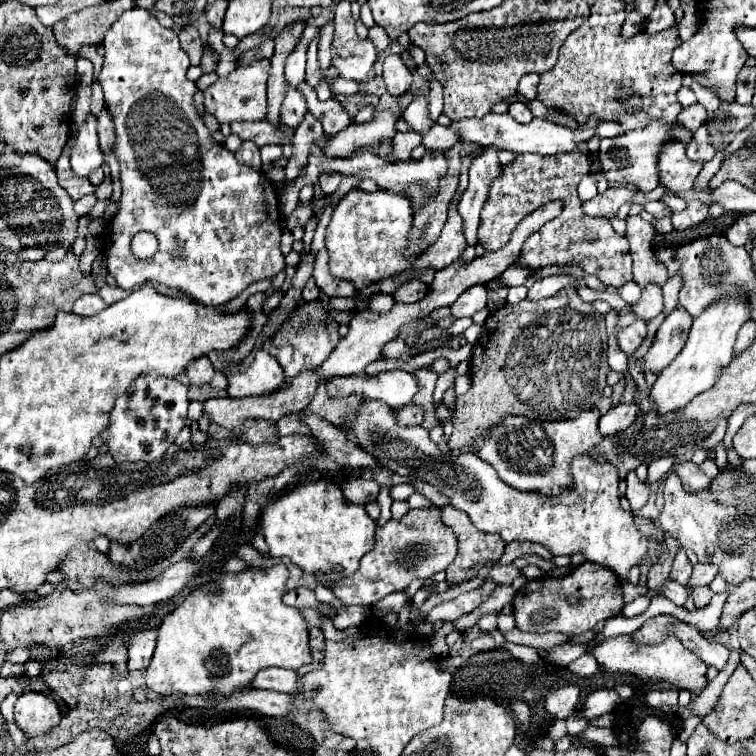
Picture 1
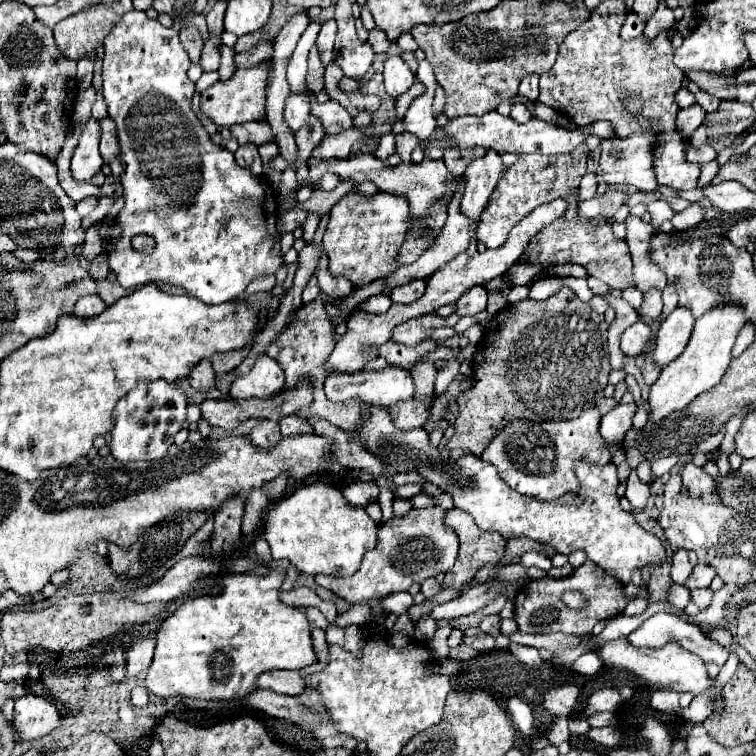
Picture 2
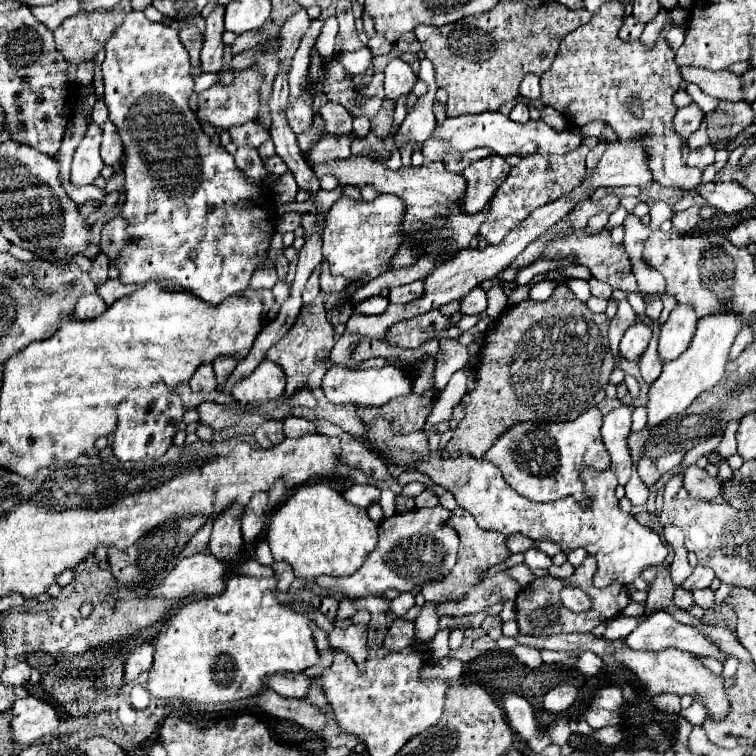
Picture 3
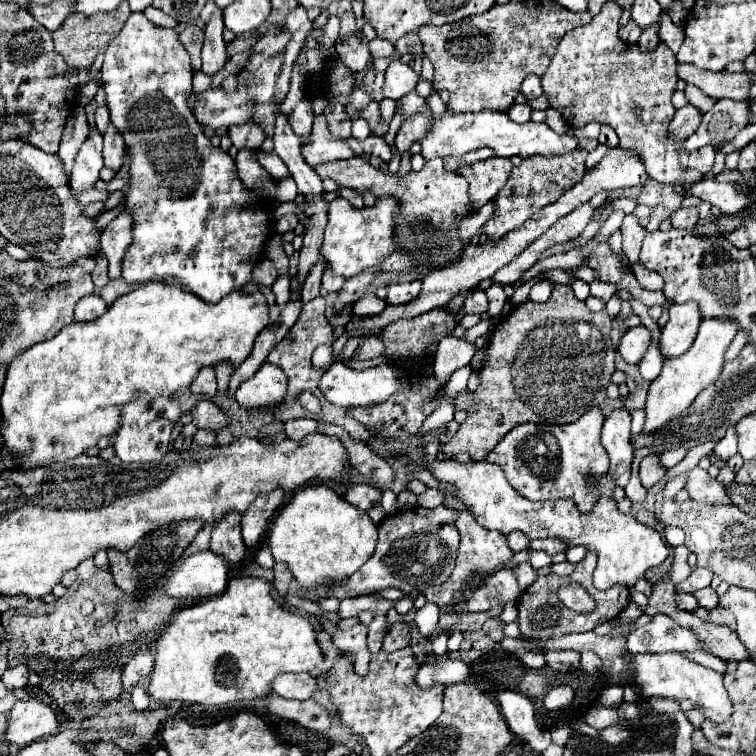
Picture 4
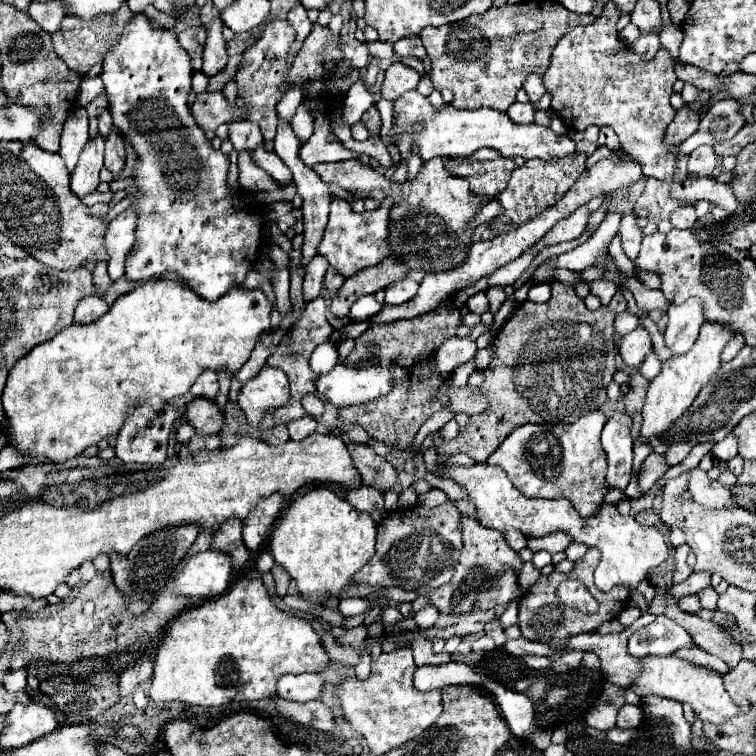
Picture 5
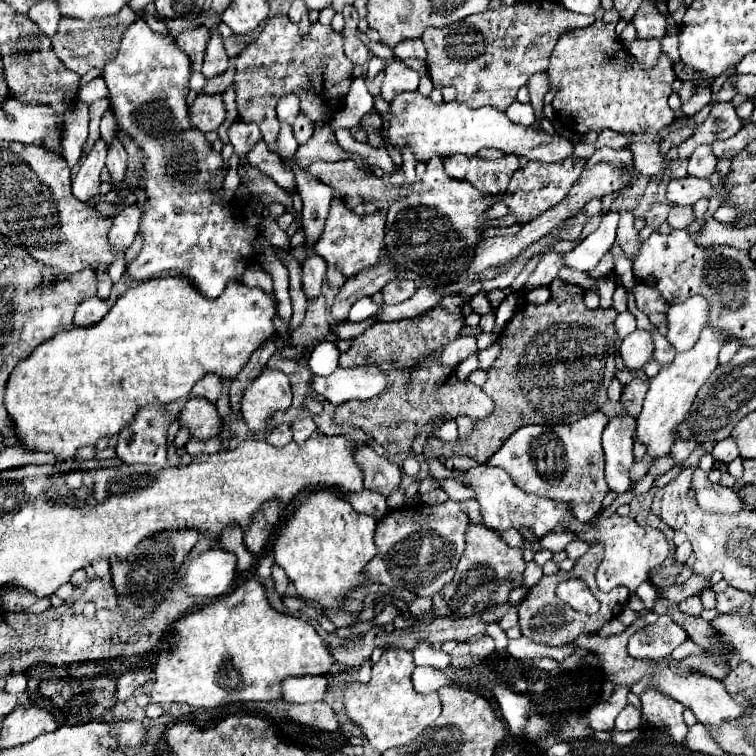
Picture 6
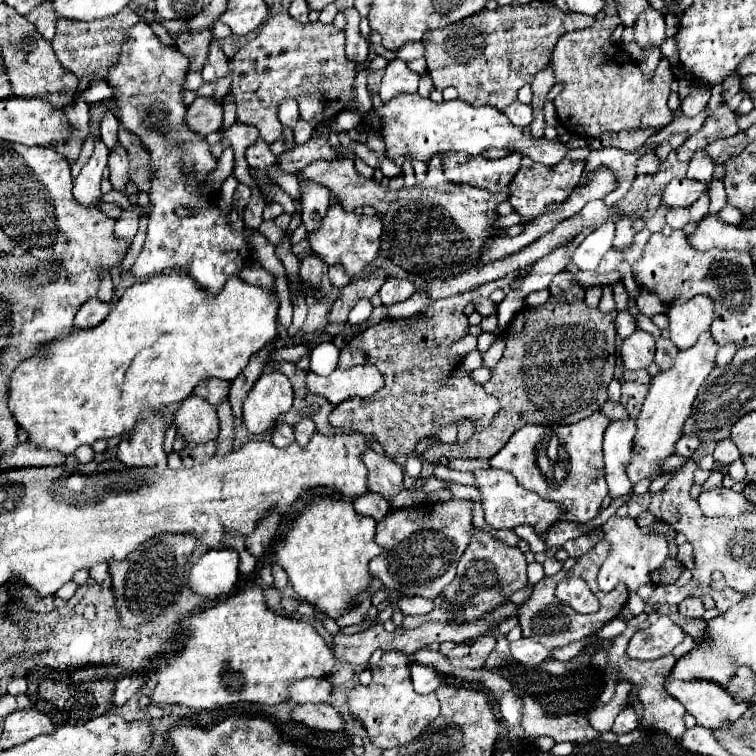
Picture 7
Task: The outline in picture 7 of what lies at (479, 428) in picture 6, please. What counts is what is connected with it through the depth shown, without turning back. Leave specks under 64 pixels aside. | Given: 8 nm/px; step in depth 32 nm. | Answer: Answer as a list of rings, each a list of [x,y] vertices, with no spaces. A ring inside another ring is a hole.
[[[558,274],[552,280],[552,284],[548,286],[548,292],[550,292],[550,298],[546,304],[534,306],[534,308],[530,306],[522,308],[504,332],[504,342],[506,342],[504,354],[498,360],[498,364],[492,368],[492,378],[484,384],[484,390],[500,400],[500,412],[496,414],[496,420],[492,420],[488,428],[478,428],[472,434],[472,438],[464,444],[460,442],[443,444],[441,441],[430,444],[430,448],[424,452],[424,458],[428,462],[438,462],[440,458],[488,460],[522,426],[574,424],[586,418],[588,414],[600,410],[600,406],[608,400],[606,388],[610,380],[614,378],[614,366],[616,366],[616,328],[614,328],[616,310],[602,314],[598,308],[588,308],[584,304],[584,288],[564,274]]]

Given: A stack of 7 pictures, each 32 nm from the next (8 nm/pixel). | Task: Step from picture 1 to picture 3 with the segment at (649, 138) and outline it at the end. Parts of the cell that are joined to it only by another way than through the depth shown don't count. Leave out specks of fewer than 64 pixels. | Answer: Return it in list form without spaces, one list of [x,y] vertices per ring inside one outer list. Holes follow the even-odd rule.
[[[642,138],[630,142],[604,142],[606,152],[592,172],[592,188],[614,188],[614,186],[638,186],[648,190],[654,180],[648,168],[648,154]]]

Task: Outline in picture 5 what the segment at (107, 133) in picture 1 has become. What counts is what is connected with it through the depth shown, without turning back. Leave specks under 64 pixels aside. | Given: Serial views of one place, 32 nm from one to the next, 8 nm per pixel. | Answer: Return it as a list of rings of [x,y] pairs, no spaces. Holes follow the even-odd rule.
[[[116,128],[106,136],[106,154],[104,154],[104,166],[118,178],[122,166],[126,162],[126,152],[124,152],[124,138]]]

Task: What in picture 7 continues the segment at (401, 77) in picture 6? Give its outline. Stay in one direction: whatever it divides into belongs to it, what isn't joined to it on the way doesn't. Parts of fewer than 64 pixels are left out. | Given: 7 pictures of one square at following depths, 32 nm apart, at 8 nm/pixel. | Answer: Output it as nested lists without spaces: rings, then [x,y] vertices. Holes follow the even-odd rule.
[[[398,58],[392,60],[384,70],[380,98],[384,102],[388,102],[398,94],[416,92],[416,90],[418,90],[418,74],[414,70],[410,70],[404,60],[398,60]]]

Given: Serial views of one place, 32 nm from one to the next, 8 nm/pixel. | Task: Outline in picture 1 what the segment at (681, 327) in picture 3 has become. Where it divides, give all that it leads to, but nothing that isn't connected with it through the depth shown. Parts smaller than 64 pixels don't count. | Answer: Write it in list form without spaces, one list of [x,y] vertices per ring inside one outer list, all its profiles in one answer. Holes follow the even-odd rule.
[[[674,310],[666,316],[662,326],[658,328],[652,346],[642,358],[642,370],[660,374],[684,348],[688,328],[692,324],[692,316],[686,310]]]

